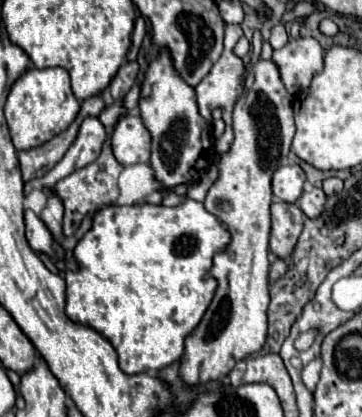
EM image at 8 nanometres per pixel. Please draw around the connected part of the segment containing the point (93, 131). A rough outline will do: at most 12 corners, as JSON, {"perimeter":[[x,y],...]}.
{"perimeter":[[97,117],[81,123],[63,159],[43,177],[26,182],[52,188],[69,173],[93,163],[107,133]]}

